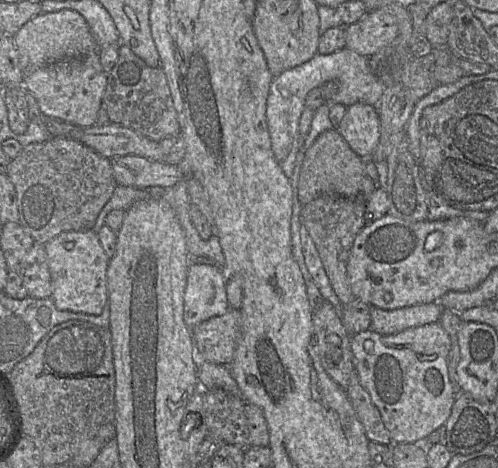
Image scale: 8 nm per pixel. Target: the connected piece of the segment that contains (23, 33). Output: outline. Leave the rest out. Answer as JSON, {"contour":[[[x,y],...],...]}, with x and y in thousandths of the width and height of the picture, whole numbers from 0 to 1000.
{"contour":[[[122,19],[110,26],[96,26],[96,28],[80,28],[76,32],[72,32],[70,36],[66,36],[64,41],[60,41],[56,47],[52,47],[40,62],[38,66],[28,75],[28,94],[32,98],[36,118],[38,118],[38,130],[40,130],[40,143],[46,156],[46,169],[48,169],[48,156],[50,154],[64,154],[66,150],[108,135],[108,132],[116,132],[122,128],[133,128],[133,126],[147,126],[147,124],[167,124],[173,120],[181,120],[183,115],[195,115],[199,113],[199,98],[193,90],[193,85],[189,83],[183,66],[181,66],[181,58],[175,49],[175,45],[171,43],[171,38],[157,28],[151,21],[141,21],[141,19]]]}

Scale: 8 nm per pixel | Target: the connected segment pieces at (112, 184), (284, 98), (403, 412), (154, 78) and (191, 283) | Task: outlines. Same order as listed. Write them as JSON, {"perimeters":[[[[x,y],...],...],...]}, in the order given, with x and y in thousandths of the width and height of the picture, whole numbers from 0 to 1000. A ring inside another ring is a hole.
{"perimeters":[[[[106,291],[94,301],[60,306],[58,310],[46,314],[44,323],[30,338],[20,342],[12,372],[28,395],[34,419],[36,476],[60,504],[64,504],[82,521],[92,521],[104,509],[129,494],[185,491],[199,455],[203,453],[211,436],[219,429],[231,400],[235,397],[219,338],[201,331],[197,325],[161,301],[127,291]]],[[[699,103],[665,115],[635,113],[616,132],[576,147],[552,162],[544,175],[534,218],[534,254],[544,299],[546,323],[576,380],[584,380],[598,323],[616,321],[651,280],[669,274],[661,254],[663,222],[651,220],[631,241],[618,288],[608,295],[600,280],[600,259],[612,231],[612,209],[622,192],[643,186],[661,171],[677,171],[681,188],[667,220],[701,229],[725,218],[757,226],[773,184],[745,154],[739,122],[725,120]]],[[[882,688],[779,718],[743,703],[705,718],[721,818],[761,876],[789,949],[845,949],[904,891],[918,848],[900,795],[904,744],[904,720]],[[735,726],[749,729],[747,750],[731,746]]],[[[253,96],[239,98],[235,132],[215,158],[205,222],[223,261],[263,274],[309,301],[361,284],[355,239],[327,147],[297,141]]],[[[390,562],[380,568],[367,684],[382,703],[460,665],[454,628],[456,583],[446,573],[416,562]]]]}

